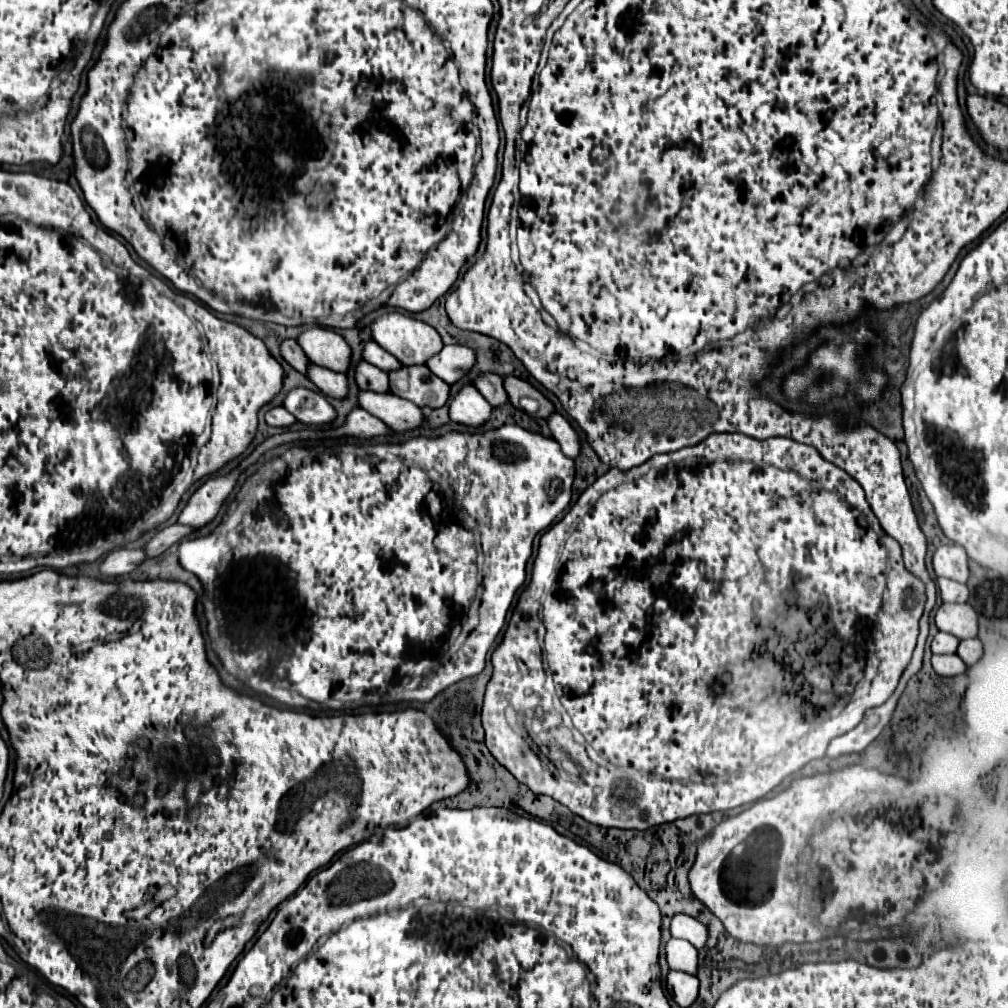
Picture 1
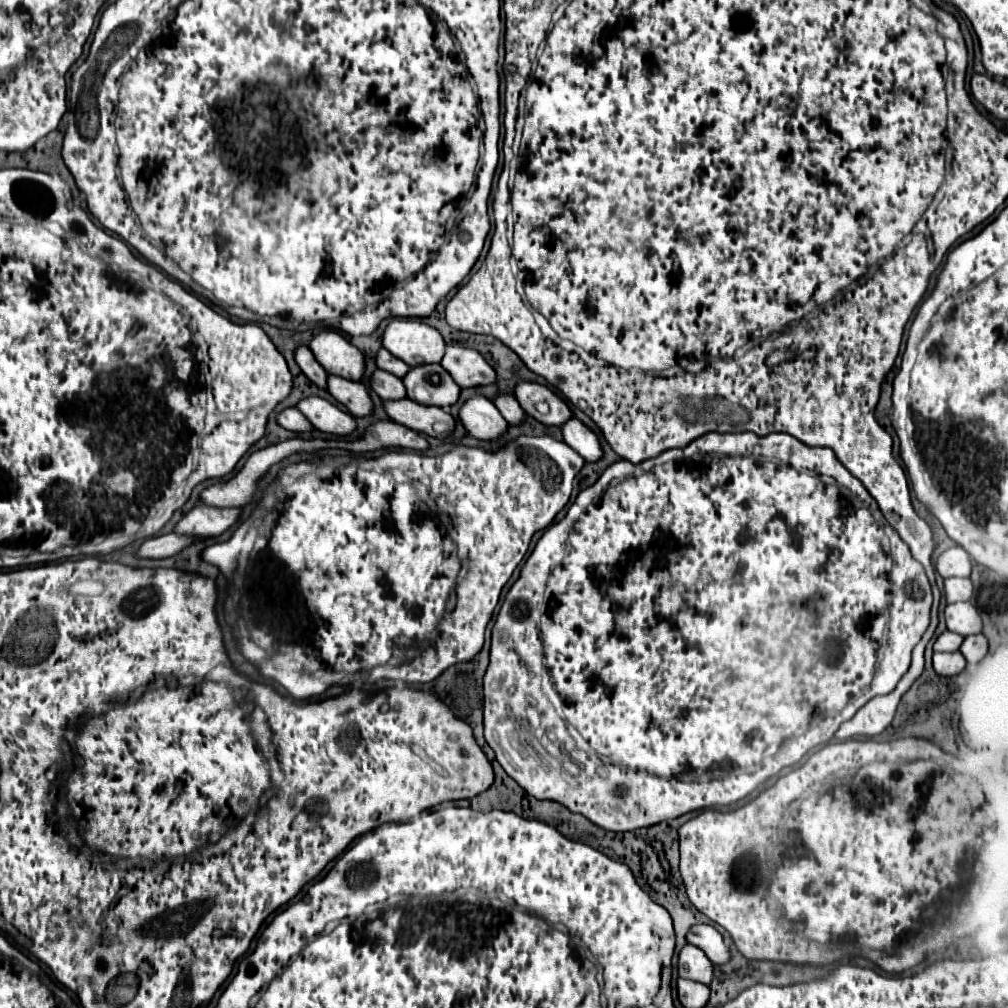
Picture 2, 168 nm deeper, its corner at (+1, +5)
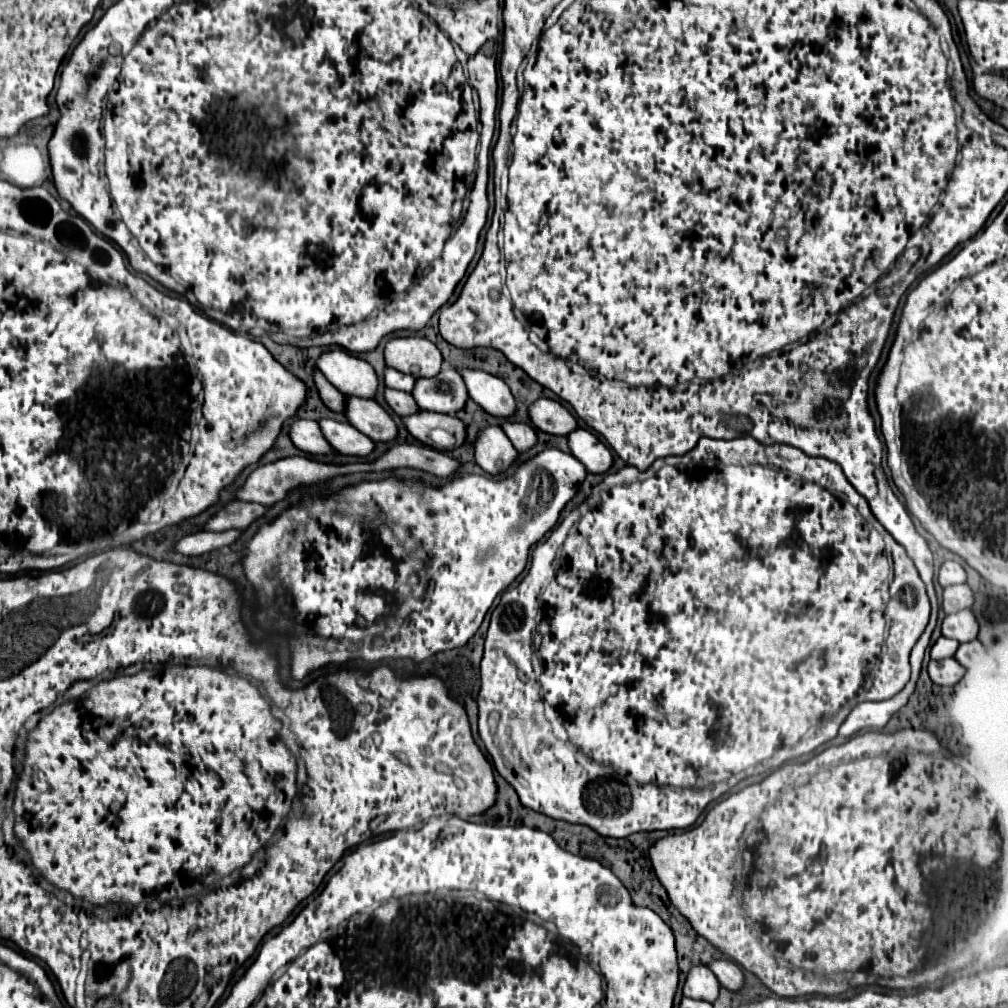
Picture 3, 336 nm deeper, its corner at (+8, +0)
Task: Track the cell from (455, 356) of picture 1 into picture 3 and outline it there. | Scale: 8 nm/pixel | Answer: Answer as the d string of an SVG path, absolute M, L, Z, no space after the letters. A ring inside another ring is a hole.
M456 368L456 372L464 378L470 398L480 404L488 414L504 418L514 414L514 396L510 394L510 388L504 384L502 378L486 374L484 370Z

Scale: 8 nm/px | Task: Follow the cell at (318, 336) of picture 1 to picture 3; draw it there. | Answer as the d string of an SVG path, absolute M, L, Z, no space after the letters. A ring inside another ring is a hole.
M346 350L322 352L316 360L316 368L342 394L354 394L360 398L374 398L376 394L378 378L374 368Z

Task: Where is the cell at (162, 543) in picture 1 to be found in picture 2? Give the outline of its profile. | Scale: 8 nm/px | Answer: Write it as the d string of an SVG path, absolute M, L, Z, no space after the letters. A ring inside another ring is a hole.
M199 505L191 509L175 527L175 533L199 535L199 537L217 537L227 531L241 515L239 507L211 507Z

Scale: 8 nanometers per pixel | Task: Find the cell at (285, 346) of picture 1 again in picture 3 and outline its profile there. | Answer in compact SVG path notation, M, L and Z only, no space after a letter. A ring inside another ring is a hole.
M314 370L312 376L314 376L314 384L316 384L316 388L318 388L318 394L320 394L322 402L324 402L330 410L342 412L342 410L344 410L344 396L342 396L342 392L338 392L338 390L322 376L320 370Z

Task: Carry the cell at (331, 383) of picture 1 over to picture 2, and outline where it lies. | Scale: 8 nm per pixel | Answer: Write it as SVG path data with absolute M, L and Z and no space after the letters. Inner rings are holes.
M329 375L329 393L341 405L345 405L353 417L367 417L373 413L373 401L363 383L355 383L337 375Z

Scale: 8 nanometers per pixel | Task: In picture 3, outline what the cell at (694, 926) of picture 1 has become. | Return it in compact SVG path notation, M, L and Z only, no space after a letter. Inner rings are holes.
M716 958L708 962L708 968L716 974L718 982L728 990L740 990L744 984L742 970L728 958Z

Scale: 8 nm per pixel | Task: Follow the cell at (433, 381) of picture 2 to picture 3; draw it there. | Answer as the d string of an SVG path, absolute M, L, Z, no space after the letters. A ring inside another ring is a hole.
M442 368L434 378L418 378L412 396L420 410L456 414L468 400L468 390L454 368Z

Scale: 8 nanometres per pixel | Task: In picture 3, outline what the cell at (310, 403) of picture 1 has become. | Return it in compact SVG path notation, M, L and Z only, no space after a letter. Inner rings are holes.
M320 418L318 424L320 424L324 438L332 444L332 448L336 452L350 454L350 456L368 456L374 450L374 442L366 434L358 432L348 422L336 422L332 418Z

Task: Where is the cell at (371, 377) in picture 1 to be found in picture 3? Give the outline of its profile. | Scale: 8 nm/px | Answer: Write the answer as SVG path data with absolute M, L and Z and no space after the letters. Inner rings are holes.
M384 388L384 398L388 402L388 406L398 414L398 416L408 416L418 412L418 404L414 402L412 394L402 392L402 390L392 390L392 388Z

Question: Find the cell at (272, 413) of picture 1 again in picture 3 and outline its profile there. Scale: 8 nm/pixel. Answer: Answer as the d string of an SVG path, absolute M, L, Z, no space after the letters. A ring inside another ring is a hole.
M294 420L290 426L290 438L296 448L308 454L328 454L332 446L322 438L320 426L314 420Z

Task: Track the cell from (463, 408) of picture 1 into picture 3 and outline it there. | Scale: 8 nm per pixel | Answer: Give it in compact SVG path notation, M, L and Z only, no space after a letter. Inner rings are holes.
M486 426L478 432L478 438L474 442L474 454L476 464L482 470L498 474L514 462L518 452L500 426Z

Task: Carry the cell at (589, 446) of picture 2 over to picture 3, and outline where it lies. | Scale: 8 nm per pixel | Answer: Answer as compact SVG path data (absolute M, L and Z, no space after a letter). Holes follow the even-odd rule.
M576 428L568 434L568 446L574 458L578 458L588 472L602 474L612 466L610 450L588 430Z

